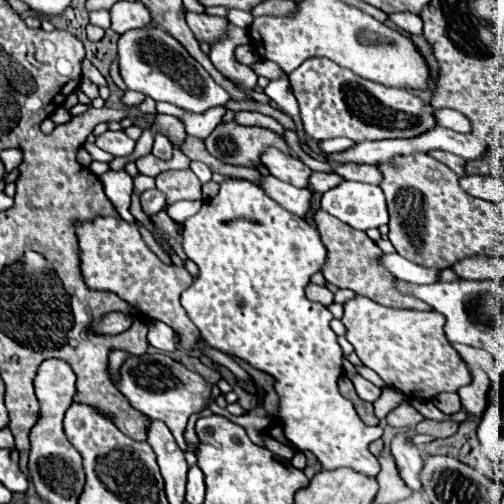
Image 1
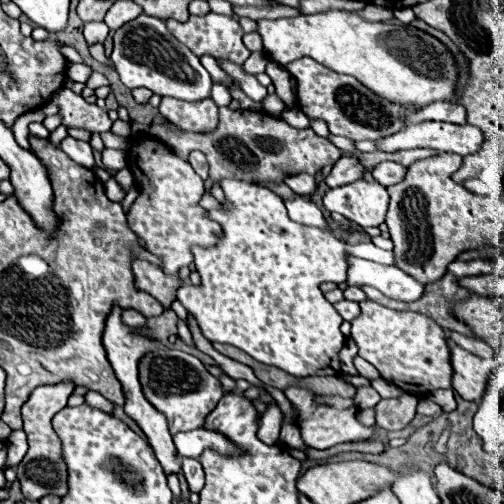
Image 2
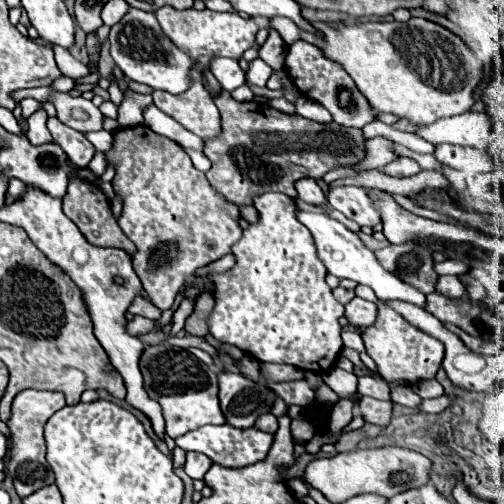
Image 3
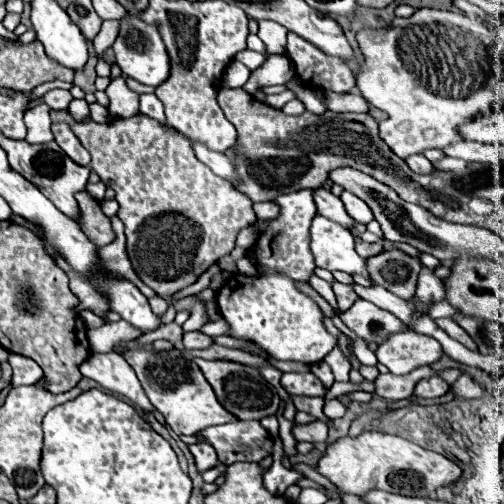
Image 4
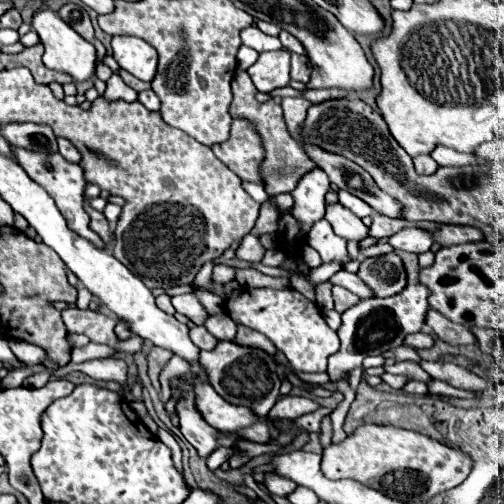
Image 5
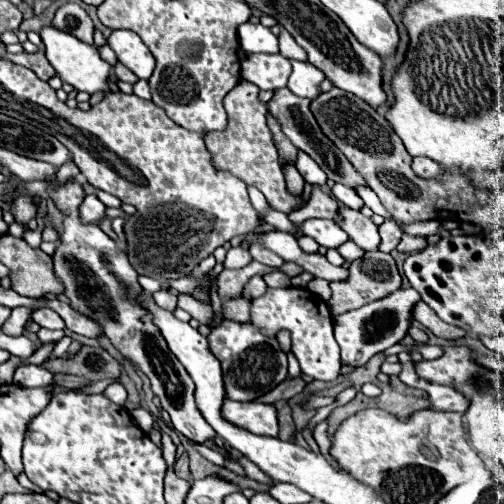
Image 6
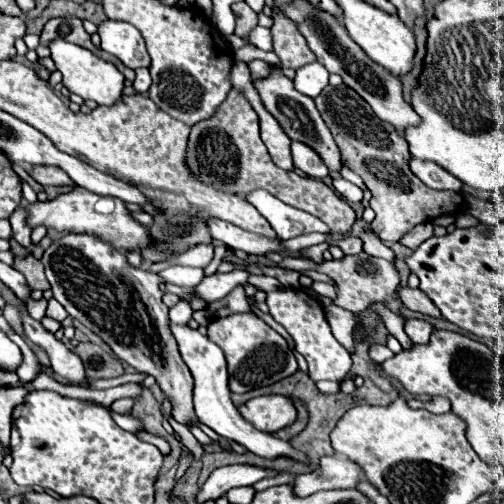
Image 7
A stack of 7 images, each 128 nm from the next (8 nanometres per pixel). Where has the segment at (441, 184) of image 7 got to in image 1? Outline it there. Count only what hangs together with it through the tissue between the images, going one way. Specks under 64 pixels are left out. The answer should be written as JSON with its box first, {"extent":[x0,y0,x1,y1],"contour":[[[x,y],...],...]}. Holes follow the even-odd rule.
{"extent":[334,164,380,184],"contour":[[[344,164],[336,166],[334,172],[342,176],[342,180],[352,180],[352,182],[370,182],[378,184],[380,182],[380,172],[376,166],[358,166],[358,164]]]}

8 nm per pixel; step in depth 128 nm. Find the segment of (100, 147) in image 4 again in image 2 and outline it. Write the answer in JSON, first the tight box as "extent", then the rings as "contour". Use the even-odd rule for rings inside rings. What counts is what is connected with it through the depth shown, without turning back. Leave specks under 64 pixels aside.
{"extent":[128,136,220,274],"contour":[[[138,136],[138,146],[132,142],[130,168],[134,172],[140,196],[130,206],[128,224],[132,224],[134,234],[146,242],[146,248],[162,260],[162,268],[176,274],[180,266],[192,264],[192,244],[208,246],[220,236],[220,226],[210,222],[204,216],[204,208],[198,206],[206,190],[204,182],[188,162],[176,158],[176,154],[166,144],[152,136]]]}

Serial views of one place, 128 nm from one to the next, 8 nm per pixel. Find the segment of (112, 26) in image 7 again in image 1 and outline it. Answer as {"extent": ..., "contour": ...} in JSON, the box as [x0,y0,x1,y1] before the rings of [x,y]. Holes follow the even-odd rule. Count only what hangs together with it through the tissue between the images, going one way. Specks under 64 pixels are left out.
{"extent":[118,26,230,114],"contour":[[[144,26],[120,36],[118,40],[120,74],[130,90],[142,92],[156,102],[170,102],[188,112],[204,114],[210,108],[224,106],[230,94],[218,86],[212,76],[178,44],[166,30]]]}

